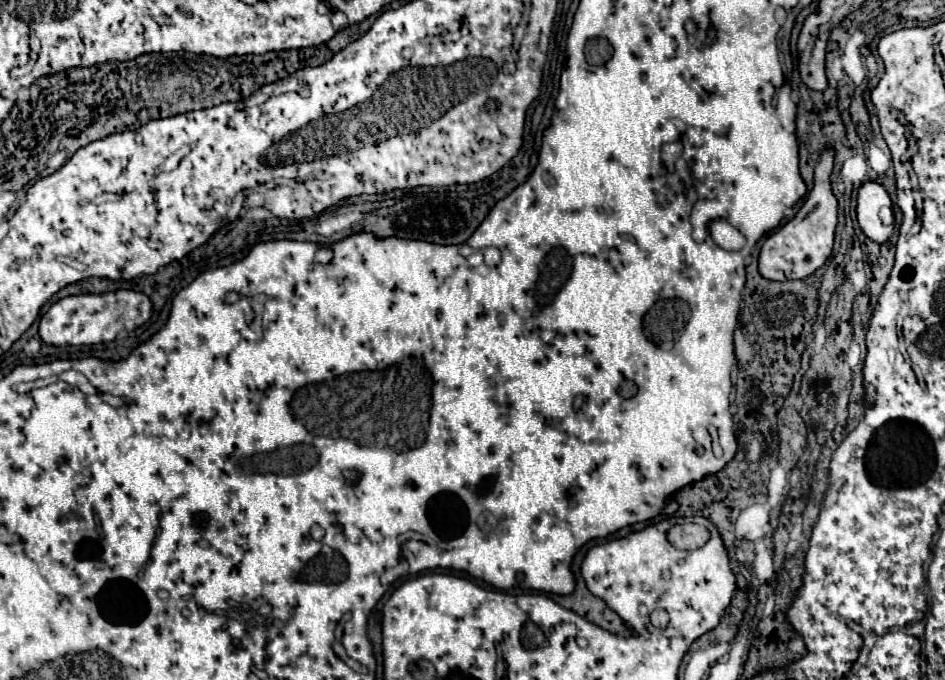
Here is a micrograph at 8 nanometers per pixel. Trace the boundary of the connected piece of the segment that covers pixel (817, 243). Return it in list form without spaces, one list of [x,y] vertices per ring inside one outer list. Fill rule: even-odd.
[[[825,147],[815,165],[815,183],[803,207],[797,211],[793,219],[789,219],[783,227],[779,227],[765,239],[759,255],[759,271],[763,277],[773,281],[803,279],[813,271],[817,271],[821,265],[825,265],[825,261],[831,257],[837,227],[837,197],[831,187],[833,163],[835,163],[835,149]]]

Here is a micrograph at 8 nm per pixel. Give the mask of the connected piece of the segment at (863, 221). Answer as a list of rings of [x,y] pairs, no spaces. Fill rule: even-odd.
[[[869,181],[859,189],[859,193],[857,193],[859,227],[871,241],[881,243],[881,245],[889,243],[889,239],[893,235],[893,227],[883,227],[879,221],[877,213],[883,205],[893,205],[893,203],[891,203],[891,197],[887,195],[887,191],[879,183]]]

